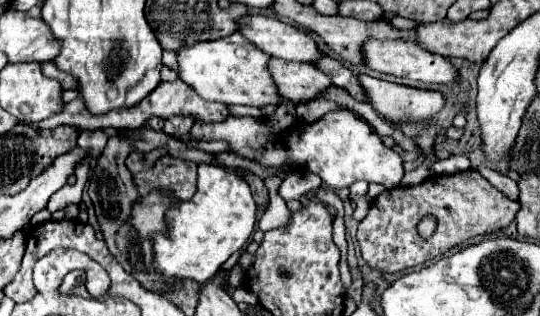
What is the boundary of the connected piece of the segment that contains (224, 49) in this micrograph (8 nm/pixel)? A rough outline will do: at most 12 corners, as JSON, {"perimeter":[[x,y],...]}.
{"perimeter":[[240,32],[178,50],[204,100],[278,104],[268,56]]}

